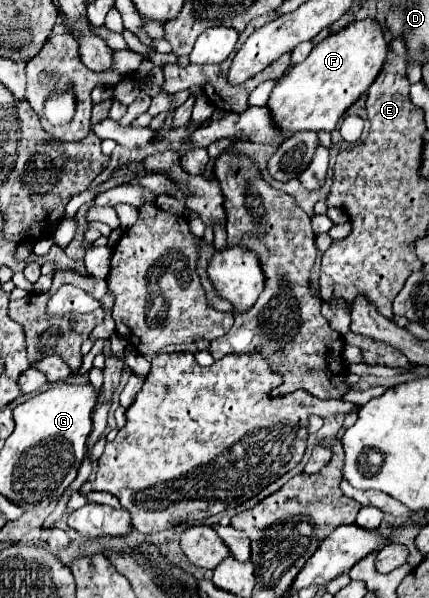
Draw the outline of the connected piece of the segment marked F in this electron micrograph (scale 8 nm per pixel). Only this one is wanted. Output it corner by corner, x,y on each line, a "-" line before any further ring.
374,19
354,21
342,31
328,35
302,63
292,65
290,71
274,85
266,103
274,125
282,133
332,133
344,111
374,83
386,53
388,45
384,41
384,29

